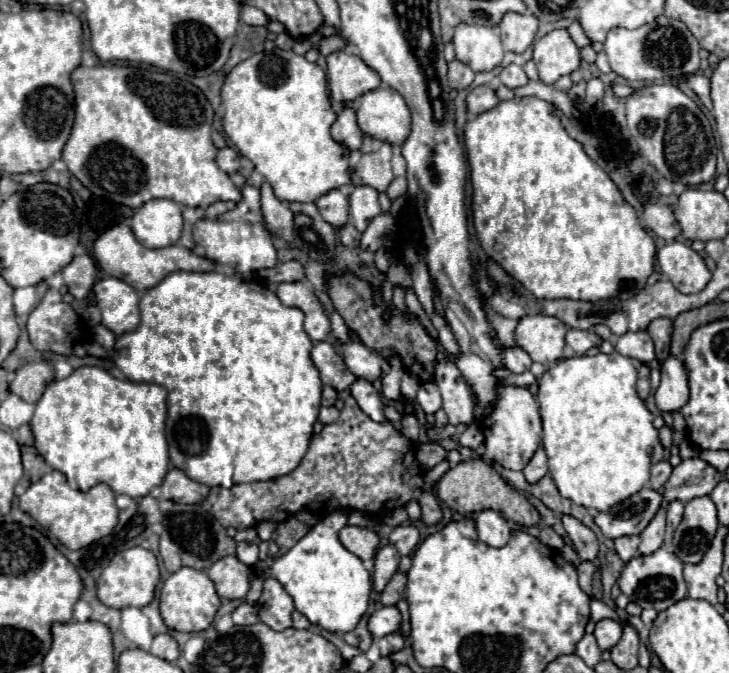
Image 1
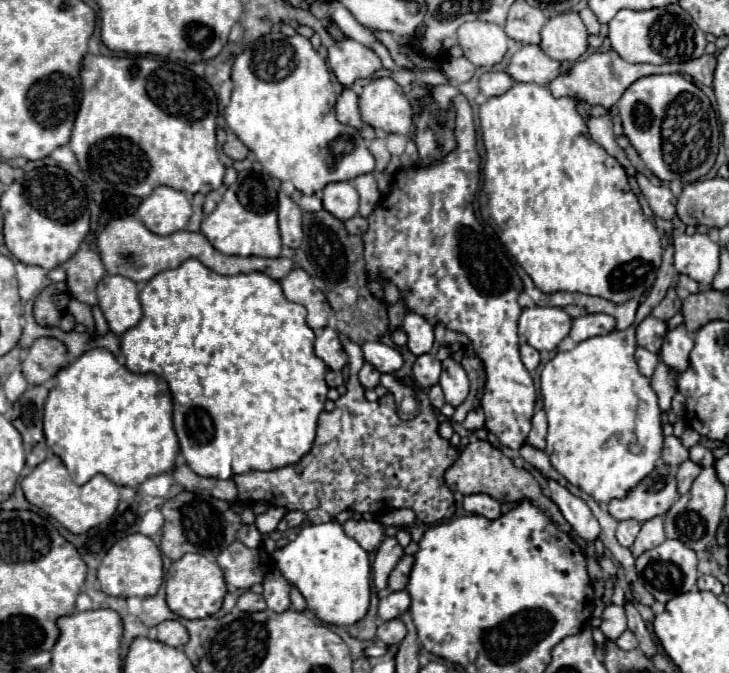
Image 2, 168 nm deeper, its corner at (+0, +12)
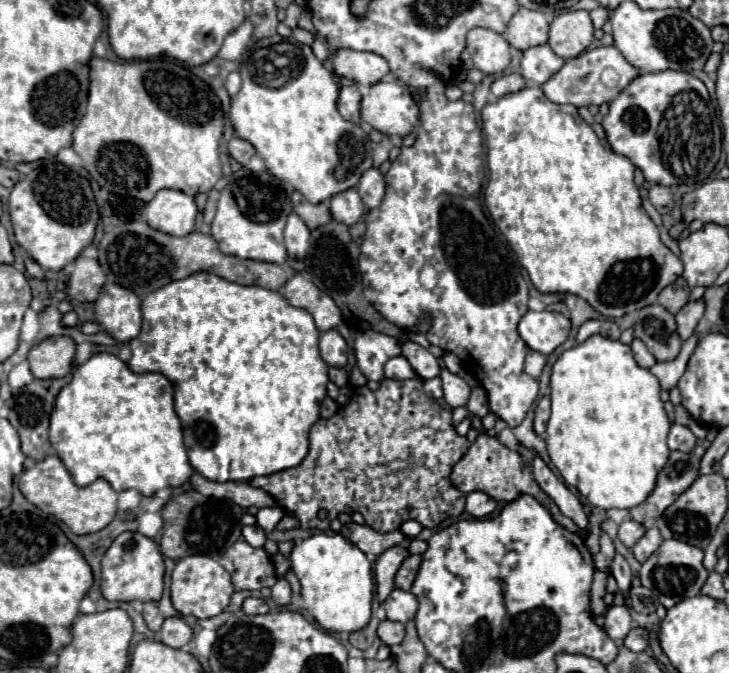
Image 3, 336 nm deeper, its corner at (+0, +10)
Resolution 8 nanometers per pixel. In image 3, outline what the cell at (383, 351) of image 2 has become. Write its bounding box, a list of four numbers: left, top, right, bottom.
[384,356,416,380]

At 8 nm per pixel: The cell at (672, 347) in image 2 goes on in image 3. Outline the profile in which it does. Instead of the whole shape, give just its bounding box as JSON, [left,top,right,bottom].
[676,300,704,342]

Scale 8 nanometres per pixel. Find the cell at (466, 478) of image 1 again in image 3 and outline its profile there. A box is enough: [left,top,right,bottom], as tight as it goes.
[450,432,578,532]

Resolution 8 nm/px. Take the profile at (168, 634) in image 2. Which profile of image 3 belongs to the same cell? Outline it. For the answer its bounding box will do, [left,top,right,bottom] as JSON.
[160,616,192,648]

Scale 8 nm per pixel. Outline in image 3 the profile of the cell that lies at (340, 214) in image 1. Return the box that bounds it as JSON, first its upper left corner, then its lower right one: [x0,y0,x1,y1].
[330,188,366,226]

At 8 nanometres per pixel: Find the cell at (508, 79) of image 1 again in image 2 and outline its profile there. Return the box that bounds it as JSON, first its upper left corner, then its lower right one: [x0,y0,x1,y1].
[506,44,562,86]

